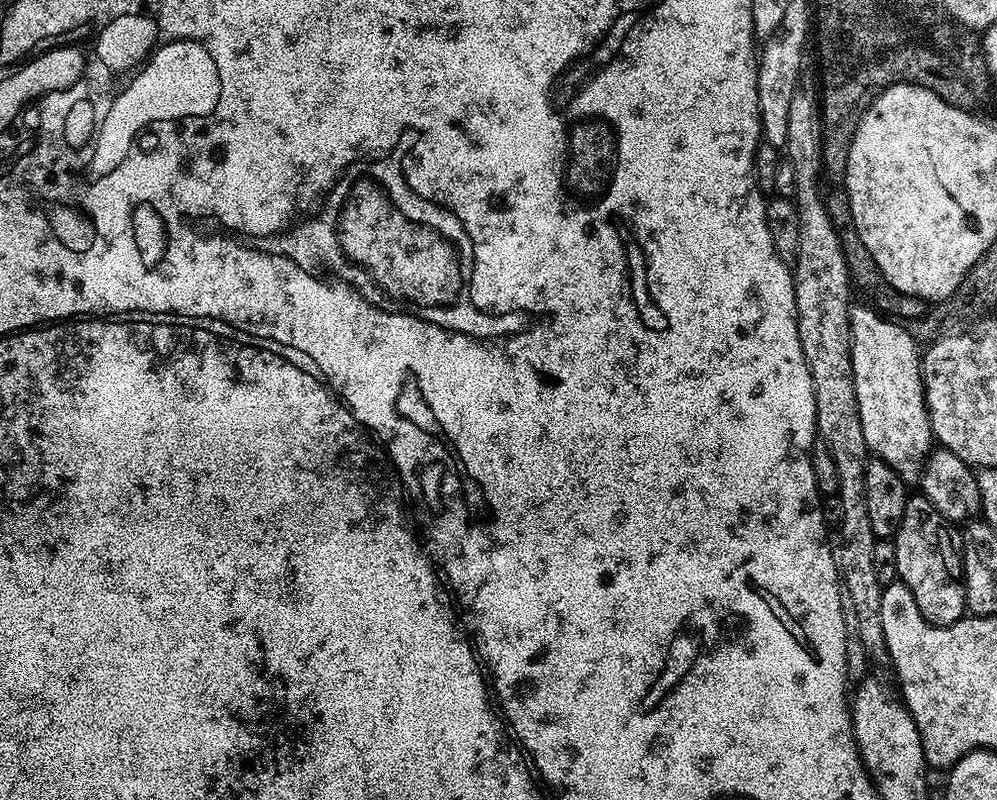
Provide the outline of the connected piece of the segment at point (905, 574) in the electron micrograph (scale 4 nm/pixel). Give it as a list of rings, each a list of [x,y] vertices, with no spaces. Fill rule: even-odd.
[[[923,494],[909,495],[900,529],[896,532],[896,576],[906,585],[928,624],[945,628],[965,619],[964,565],[949,521]]]

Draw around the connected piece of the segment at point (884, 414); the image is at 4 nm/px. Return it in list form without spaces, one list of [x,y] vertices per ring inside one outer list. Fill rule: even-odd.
[[[871,306],[849,311],[852,331],[852,377],[858,398],[862,434],[869,453],[886,462],[905,482],[916,482],[929,452],[934,448],[932,427],[924,405],[924,383],[920,381],[921,349],[903,323]]]

